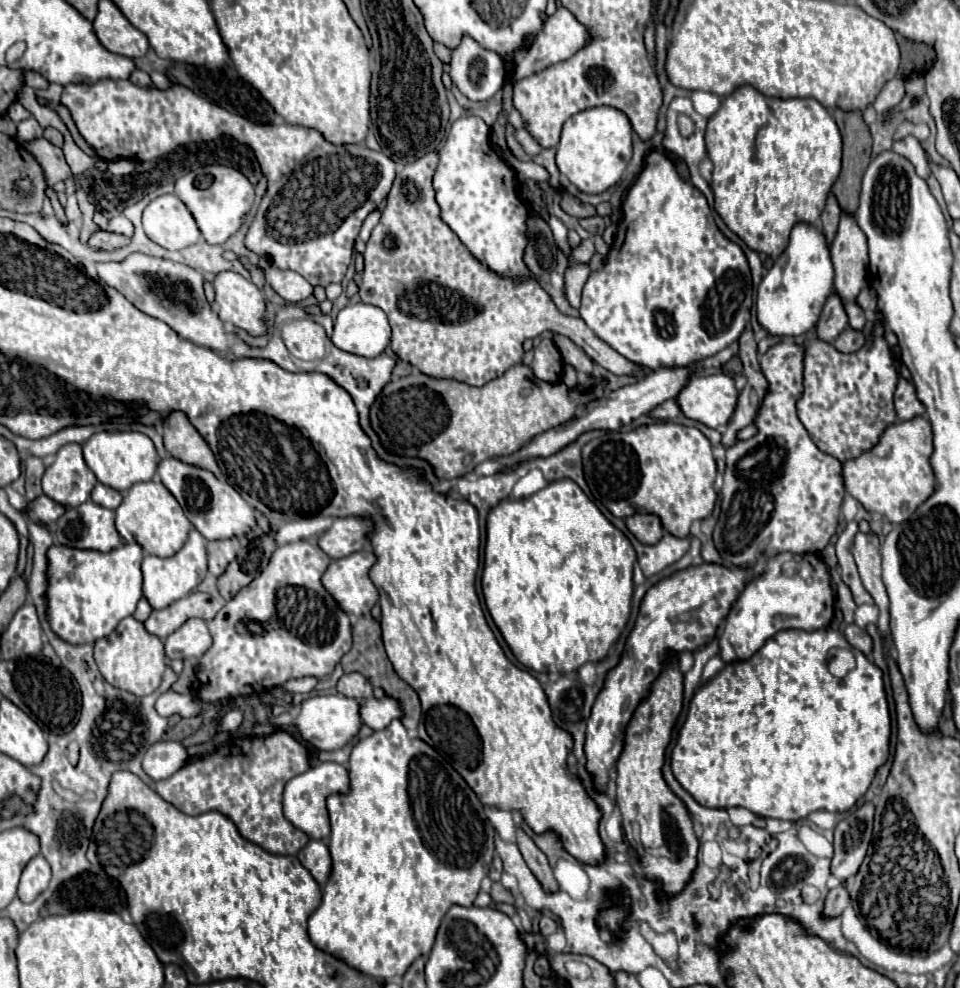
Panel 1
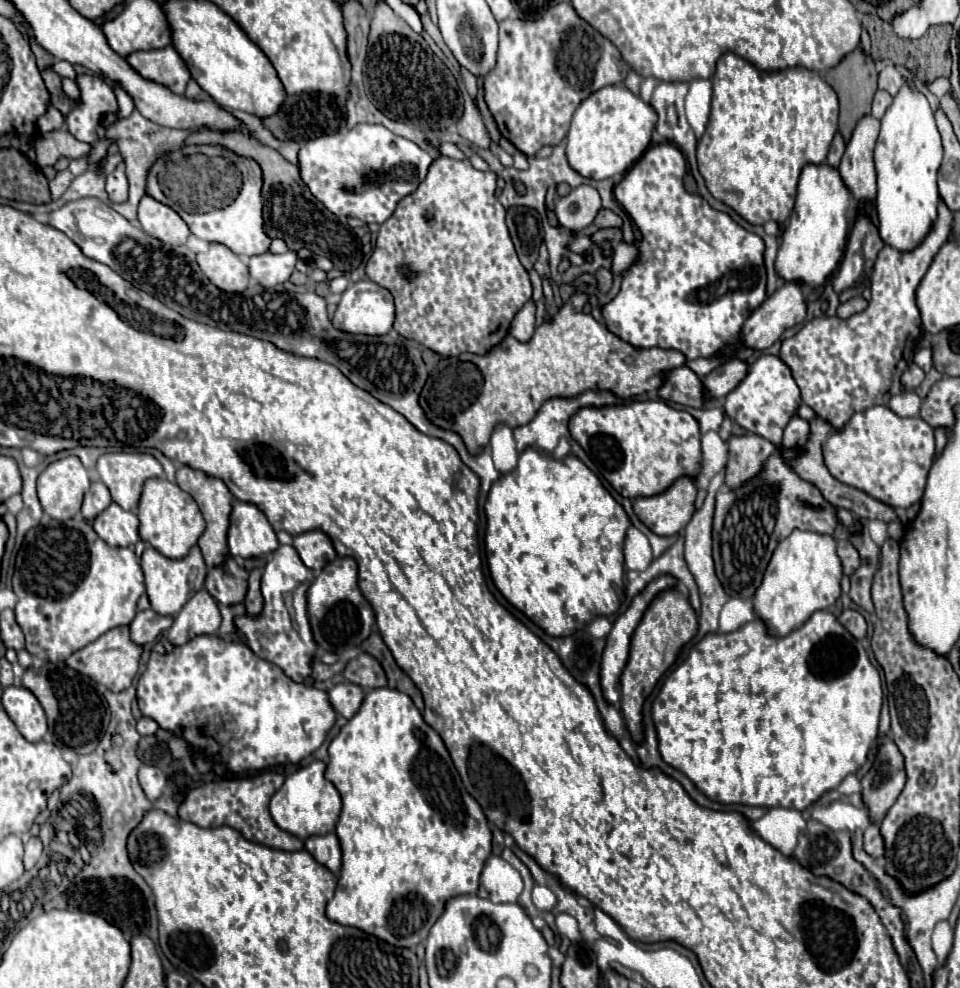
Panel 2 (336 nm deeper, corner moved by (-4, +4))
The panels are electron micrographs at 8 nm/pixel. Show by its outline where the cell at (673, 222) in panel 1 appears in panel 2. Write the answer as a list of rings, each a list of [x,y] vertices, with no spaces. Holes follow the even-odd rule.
[[[659,143],[651,145],[627,171],[623,181],[615,185],[615,199],[639,227],[641,241],[635,241],[639,259],[625,271],[617,297],[603,307],[601,315],[615,335],[635,347],[677,349],[687,359],[697,359],[713,357],[721,349],[739,349],[739,335],[745,319],[767,297],[767,271],[763,265],[763,239],[743,229],[727,213],[711,209],[699,195],[687,193],[683,187],[685,169],[687,163],[679,147],[673,143]]]

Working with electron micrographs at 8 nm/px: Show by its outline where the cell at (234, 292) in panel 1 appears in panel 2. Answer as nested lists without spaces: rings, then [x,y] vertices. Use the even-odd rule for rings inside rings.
[[[209,243],[205,253],[197,253],[197,263],[209,281],[221,291],[241,293],[249,283],[247,265],[239,259],[239,255],[221,243]]]

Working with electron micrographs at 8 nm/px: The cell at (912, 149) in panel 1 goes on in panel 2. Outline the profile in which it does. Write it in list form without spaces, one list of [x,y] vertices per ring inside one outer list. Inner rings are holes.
[[[879,89],[879,91],[875,93],[875,97],[873,97],[873,111],[871,111],[871,113],[879,119],[879,117],[885,113],[885,109],[889,107],[889,103],[891,103],[891,95],[889,95],[887,91],[881,91],[881,89]]]

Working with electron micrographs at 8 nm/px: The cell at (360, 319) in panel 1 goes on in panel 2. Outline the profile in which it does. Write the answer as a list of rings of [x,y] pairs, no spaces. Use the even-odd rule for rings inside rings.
[[[363,279],[363,281],[357,281],[355,285],[347,287],[341,295],[341,301],[337,305],[337,311],[333,315],[333,325],[339,329],[339,331],[347,331],[347,333],[363,333],[363,335],[387,335],[393,327],[393,321],[395,321],[395,303],[393,303],[393,295],[369,281],[369,279]]]

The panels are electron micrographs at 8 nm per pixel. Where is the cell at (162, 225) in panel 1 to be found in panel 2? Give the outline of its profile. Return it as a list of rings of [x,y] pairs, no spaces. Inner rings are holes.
[[[145,195],[137,209],[139,223],[143,231],[169,245],[185,245],[189,237],[187,223],[167,205],[157,203],[153,197]]]

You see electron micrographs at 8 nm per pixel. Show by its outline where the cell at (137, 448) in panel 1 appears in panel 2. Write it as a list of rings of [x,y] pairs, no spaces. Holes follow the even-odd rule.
[[[105,453],[97,459],[97,473],[125,511],[137,509],[145,479],[165,477],[161,463],[149,453]]]

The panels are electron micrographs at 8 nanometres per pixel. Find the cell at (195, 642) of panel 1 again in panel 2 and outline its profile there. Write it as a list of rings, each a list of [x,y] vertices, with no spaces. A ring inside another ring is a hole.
[[[197,591],[179,611],[171,629],[167,631],[167,639],[173,645],[187,643],[193,635],[211,635],[217,633],[221,625],[221,613],[217,601],[209,595],[209,591]]]

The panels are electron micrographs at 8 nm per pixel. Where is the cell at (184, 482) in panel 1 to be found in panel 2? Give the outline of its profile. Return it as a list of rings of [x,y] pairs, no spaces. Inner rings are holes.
[[[233,501],[229,551],[233,557],[263,557],[279,547],[277,535],[261,509],[249,503]]]

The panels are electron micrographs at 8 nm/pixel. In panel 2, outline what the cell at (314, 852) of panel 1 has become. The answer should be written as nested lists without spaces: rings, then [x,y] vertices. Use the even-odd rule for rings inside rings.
[[[335,833],[327,835],[315,835],[305,841],[305,849],[325,867],[329,867],[335,875],[339,875],[341,869],[341,847]]]

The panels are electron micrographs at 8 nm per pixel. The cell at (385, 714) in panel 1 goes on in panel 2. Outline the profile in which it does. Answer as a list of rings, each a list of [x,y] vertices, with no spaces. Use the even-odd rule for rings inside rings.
[[[349,681],[333,685],[327,693],[329,693],[329,701],[333,709],[347,719],[349,715],[353,715],[353,711],[357,711],[357,703],[361,703],[361,695],[365,695],[365,691],[359,685]]]

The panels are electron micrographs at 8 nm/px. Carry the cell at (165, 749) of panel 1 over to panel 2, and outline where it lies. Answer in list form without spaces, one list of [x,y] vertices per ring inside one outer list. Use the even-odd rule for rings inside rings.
[[[141,765],[139,783],[149,801],[157,801],[165,789],[165,773],[155,765]]]

